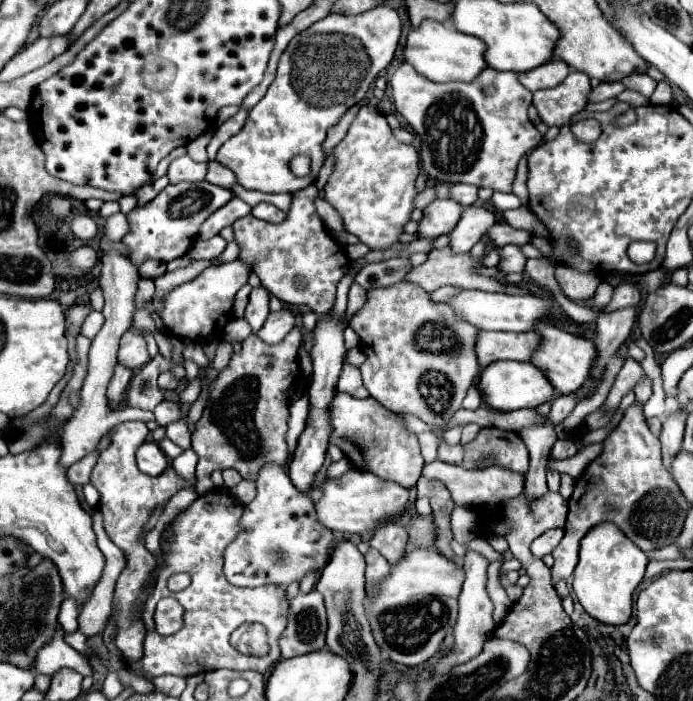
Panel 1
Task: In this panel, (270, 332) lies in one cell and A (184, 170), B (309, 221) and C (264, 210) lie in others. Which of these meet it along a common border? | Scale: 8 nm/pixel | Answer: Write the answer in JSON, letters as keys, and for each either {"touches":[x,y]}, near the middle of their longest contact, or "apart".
{"A":"apart","B":{"touches":[290,306]},"C":"apart"}

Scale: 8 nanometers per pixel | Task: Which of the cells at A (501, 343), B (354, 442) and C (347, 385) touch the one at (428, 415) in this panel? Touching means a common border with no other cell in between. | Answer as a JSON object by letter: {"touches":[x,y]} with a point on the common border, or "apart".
{"A":{"touches":[474,350]},"B":{"touches":[383,406]},"C":{"touches":[363,382]}}

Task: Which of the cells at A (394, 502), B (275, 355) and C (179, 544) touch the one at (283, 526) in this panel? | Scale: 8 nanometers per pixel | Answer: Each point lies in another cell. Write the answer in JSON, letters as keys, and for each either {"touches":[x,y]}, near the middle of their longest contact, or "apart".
{"A":{"touches":[320,523]},"B":{"touches":[267,464]},"C":{"touches":[223,562]}}

